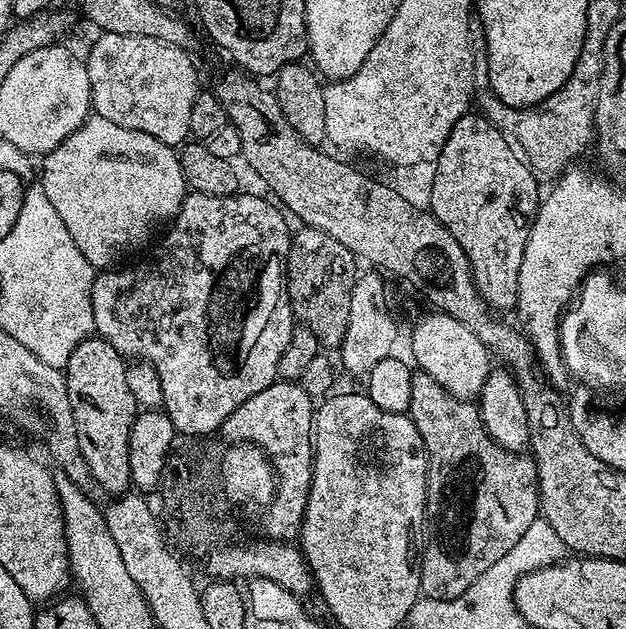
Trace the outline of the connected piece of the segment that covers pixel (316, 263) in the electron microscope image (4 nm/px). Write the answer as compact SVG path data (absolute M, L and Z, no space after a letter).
M303 225L299 232L293 233L290 240L290 252L286 254L286 274L284 276L284 291L290 300L290 310L301 326L312 329L316 333L319 344L323 348L341 348L344 341L344 333L348 333L348 305L352 305L352 289L356 278L356 256L336 237L328 237L320 229L312 229Z

